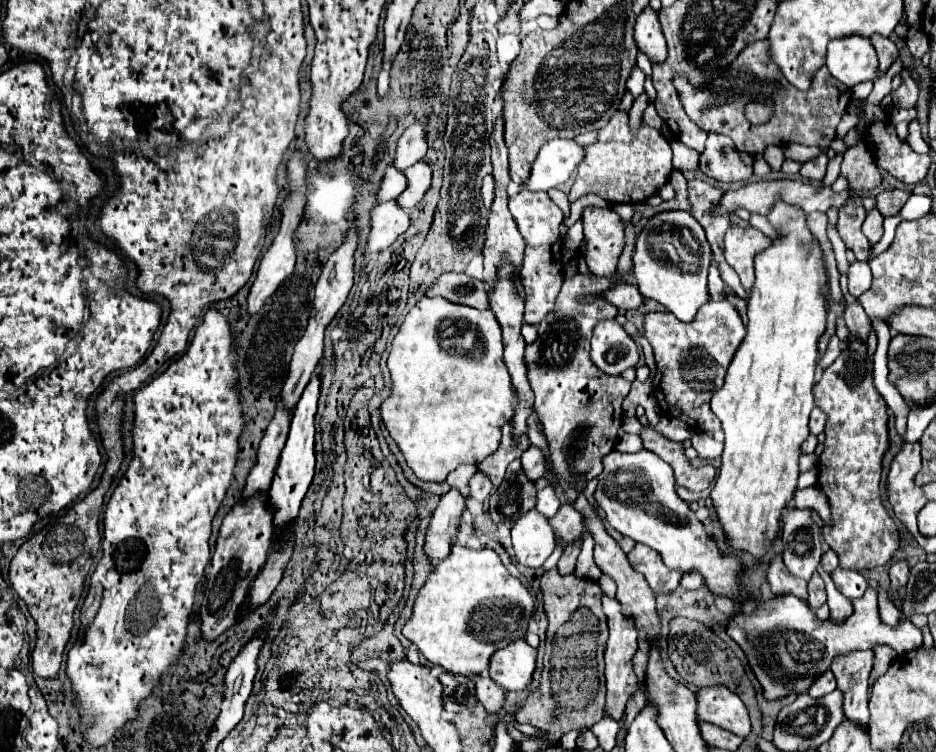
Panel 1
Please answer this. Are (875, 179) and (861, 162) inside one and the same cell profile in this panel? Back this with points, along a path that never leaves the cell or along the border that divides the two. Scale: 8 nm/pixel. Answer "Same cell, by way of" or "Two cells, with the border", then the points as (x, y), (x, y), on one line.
Same cell, by way of (867, 169)

